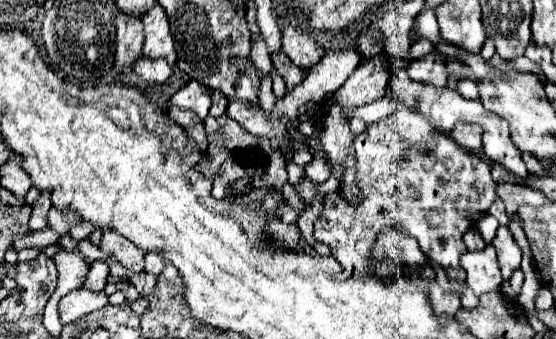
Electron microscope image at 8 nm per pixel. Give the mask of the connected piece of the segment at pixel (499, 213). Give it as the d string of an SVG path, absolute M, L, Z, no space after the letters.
M499 197L493 201L493 205L491 205L491 209L489 209L489 215L493 215L493 217L499 221L499 225L503 225L503 227L509 225L509 217L507 217L507 213L505 213L505 205L503 205L503 201L501 201Z

